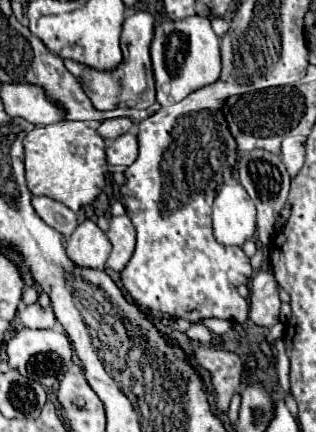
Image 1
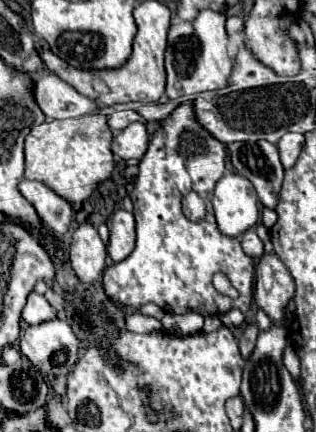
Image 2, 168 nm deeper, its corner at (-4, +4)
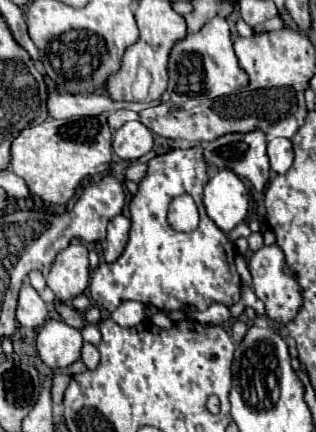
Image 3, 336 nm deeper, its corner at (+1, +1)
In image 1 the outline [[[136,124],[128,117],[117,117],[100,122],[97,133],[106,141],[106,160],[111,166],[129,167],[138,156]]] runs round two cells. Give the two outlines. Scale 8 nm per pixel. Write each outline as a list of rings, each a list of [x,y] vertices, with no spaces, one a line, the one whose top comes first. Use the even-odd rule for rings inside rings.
[[[117,117],[100,122],[97,133],[104,141],[114,140],[126,133],[134,132],[136,124],[128,117]]]
[[[135,132],[126,133],[106,141],[106,160],[111,166],[129,167],[138,156],[138,140]]]

